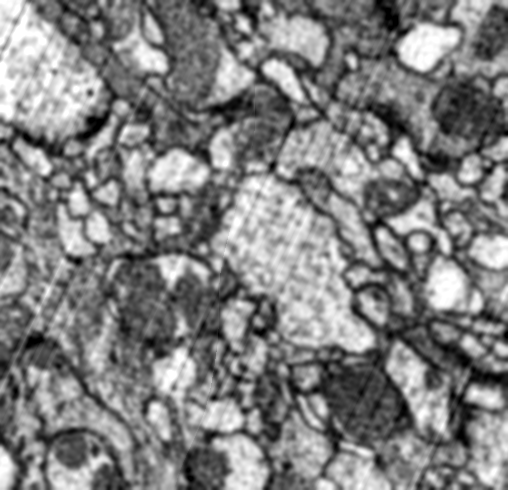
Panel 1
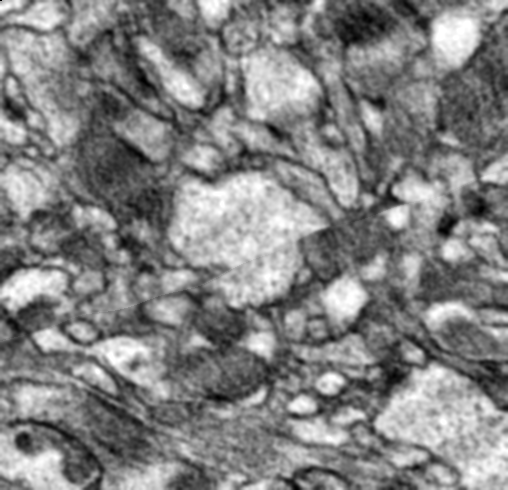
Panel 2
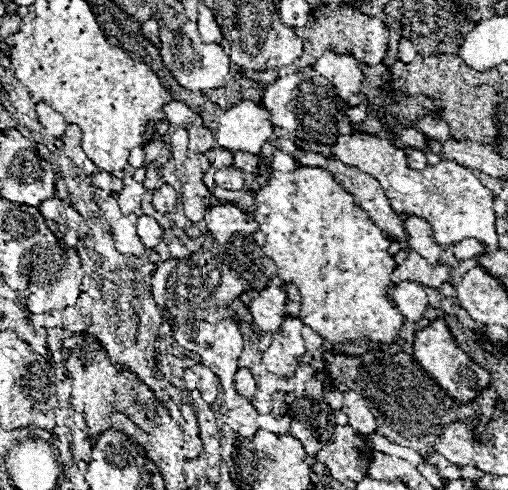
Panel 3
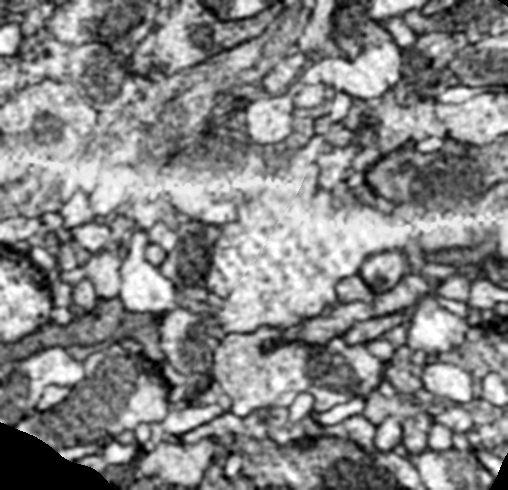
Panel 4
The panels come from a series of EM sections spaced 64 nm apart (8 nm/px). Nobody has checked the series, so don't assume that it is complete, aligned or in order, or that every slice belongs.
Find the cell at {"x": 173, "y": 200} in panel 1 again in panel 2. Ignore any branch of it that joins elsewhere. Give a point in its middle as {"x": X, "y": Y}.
{"x": 316, "y": 330}

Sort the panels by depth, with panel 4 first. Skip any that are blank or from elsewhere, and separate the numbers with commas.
4, 1, 3, 2

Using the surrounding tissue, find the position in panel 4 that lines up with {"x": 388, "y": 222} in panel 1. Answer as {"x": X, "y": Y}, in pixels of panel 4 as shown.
{"x": 348, "y": 352}

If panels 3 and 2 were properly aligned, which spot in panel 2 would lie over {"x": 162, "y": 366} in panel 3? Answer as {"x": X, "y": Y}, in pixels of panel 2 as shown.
{"x": 160, "y": 408}

